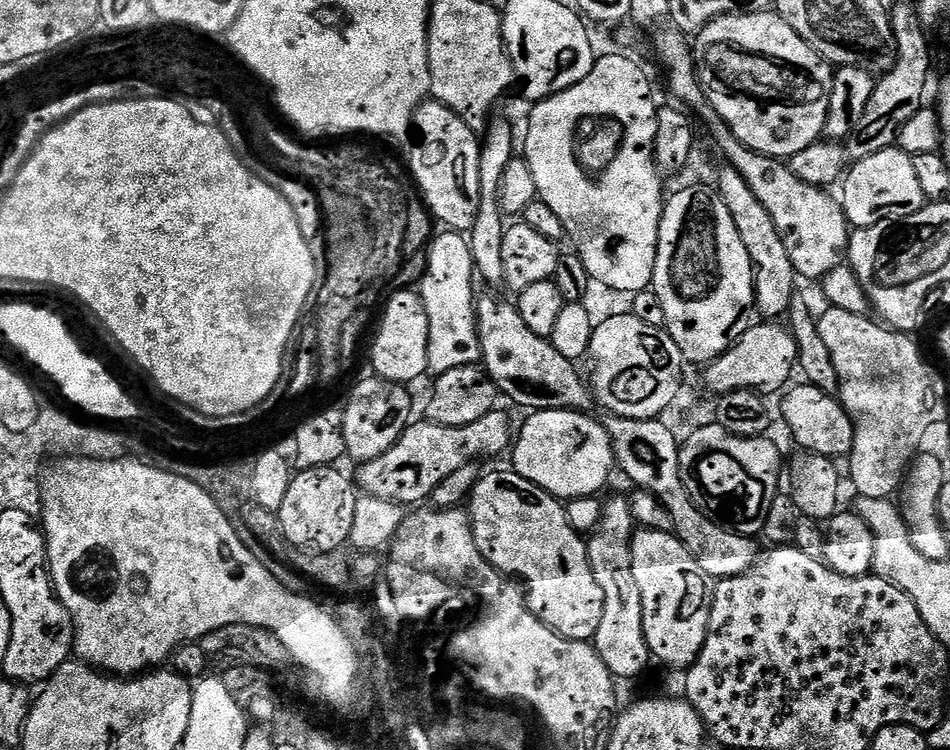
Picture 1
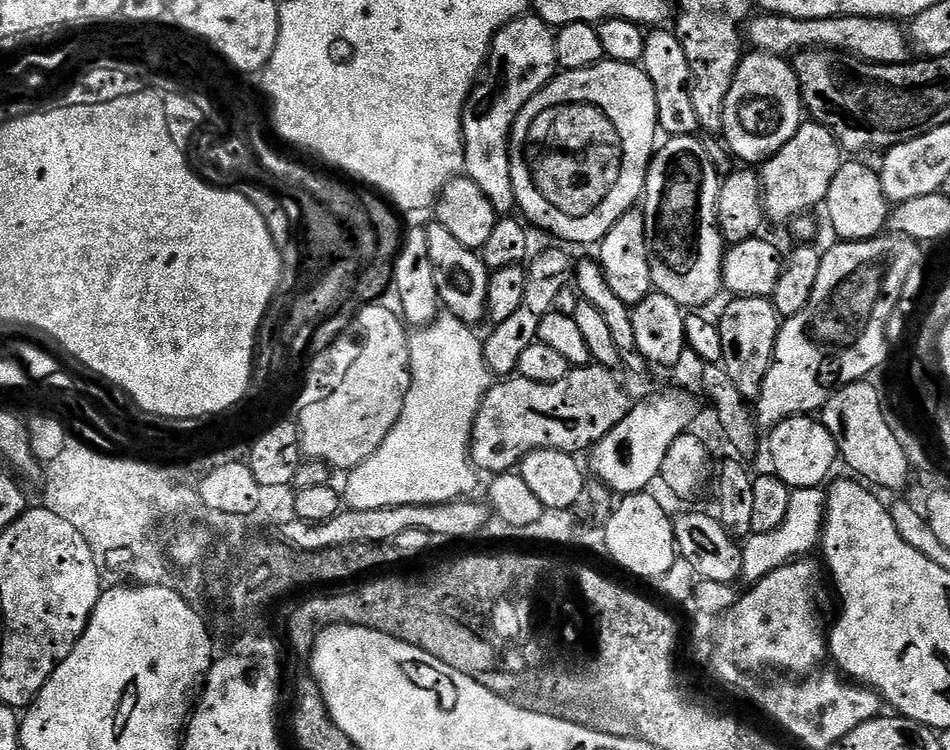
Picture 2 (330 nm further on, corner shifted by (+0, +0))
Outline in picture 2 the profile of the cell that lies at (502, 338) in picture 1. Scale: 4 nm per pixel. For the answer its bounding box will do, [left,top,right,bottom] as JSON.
[427,222,490,326]

